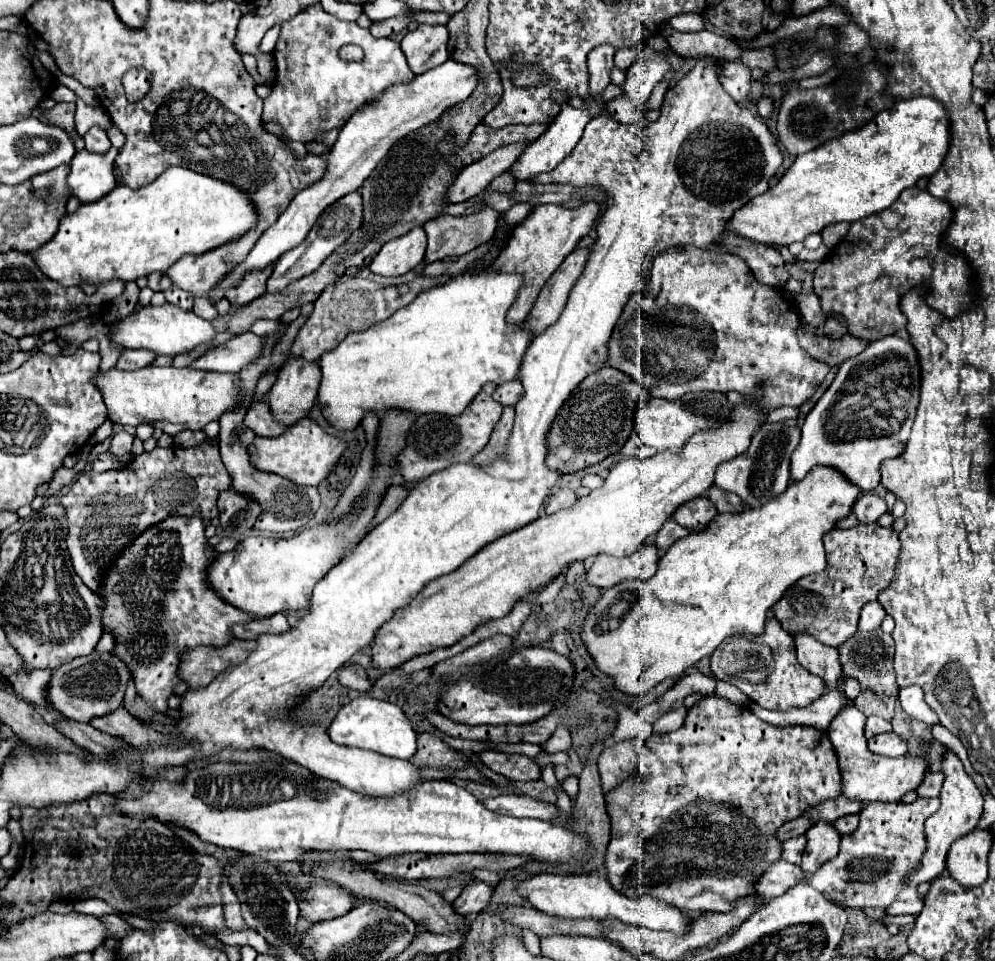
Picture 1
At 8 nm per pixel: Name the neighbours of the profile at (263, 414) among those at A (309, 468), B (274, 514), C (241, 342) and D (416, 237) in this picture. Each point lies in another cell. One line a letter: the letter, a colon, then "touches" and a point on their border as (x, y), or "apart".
A: touches (273, 437)
B: touches (245, 414)
C: apart
D: apart

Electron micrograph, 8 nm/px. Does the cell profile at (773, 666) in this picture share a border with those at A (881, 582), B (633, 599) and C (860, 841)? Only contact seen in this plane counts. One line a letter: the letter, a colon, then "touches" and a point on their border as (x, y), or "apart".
A: touches (782, 625)
B: touches (743, 635)
C: apart

